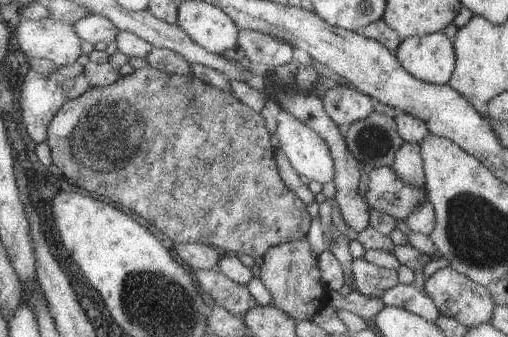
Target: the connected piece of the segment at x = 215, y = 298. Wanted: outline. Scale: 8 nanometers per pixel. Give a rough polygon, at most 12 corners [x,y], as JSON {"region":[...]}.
{"region":[[192,269],[212,302],[241,317],[256,305],[245,285],[221,271]]}

